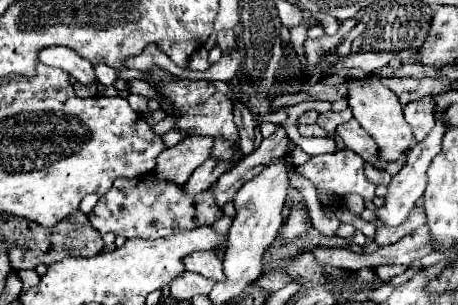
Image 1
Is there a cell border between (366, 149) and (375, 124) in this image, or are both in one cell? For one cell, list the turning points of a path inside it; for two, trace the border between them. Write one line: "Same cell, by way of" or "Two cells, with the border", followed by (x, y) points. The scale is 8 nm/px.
Two cells, with the border (356, 120), (363, 129), (366, 129), (366, 132), (370, 133), (370, 136), (373, 136), (383, 160)

